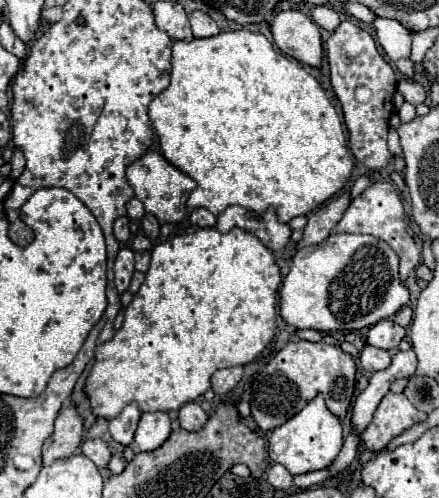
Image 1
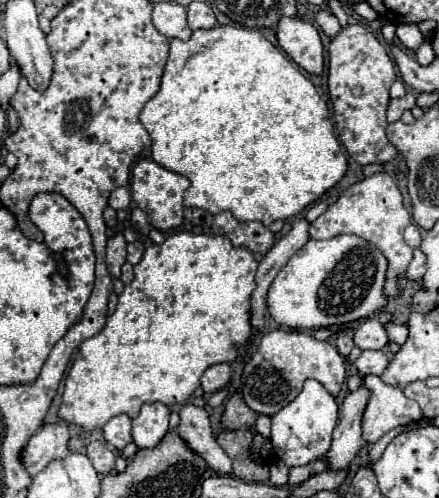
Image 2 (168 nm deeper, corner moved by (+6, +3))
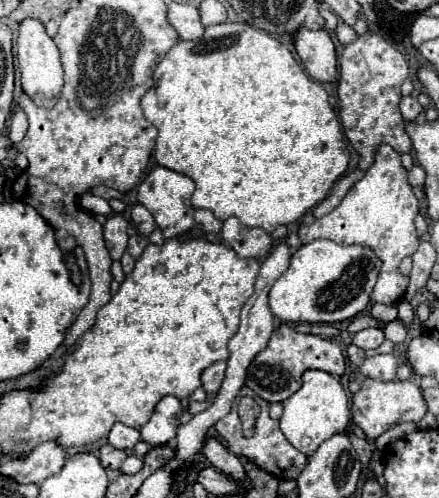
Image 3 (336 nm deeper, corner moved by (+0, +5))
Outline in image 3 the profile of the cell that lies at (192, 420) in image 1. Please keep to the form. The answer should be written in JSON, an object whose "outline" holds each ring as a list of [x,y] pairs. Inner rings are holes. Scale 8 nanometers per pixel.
{"outline":[[[208,438],[204,444],[204,456],[210,460],[210,464],[214,464],[214,468],[218,468],[220,472],[224,472],[226,476],[230,476],[236,482],[244,482],[246,480],[246,472],[244,466],[240,462],[240,458],[236,454],[232,454],[222,442],[218,442],[216,438]]]}

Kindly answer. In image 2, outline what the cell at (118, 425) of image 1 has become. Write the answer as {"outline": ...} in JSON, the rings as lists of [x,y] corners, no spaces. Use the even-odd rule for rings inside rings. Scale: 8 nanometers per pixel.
{"outline":[[[120,414],[120,416],[114,416],[102,430],[104,430],[104,438],[106,442],[110,442],[114,448],[122,450],[130,440],[130,418],[126,414]]]}

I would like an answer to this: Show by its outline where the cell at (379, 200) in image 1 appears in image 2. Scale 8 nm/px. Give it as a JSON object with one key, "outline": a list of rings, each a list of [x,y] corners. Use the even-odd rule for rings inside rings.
{"outline":[[[386,172],[380,174],[372,174],[356,184],[352,184],[350,188],[346,188],[338,202],[334,202],[322,216],[318,216],[312,224],[310,224],[310,238],[318,238],[318,240],[326,240],[338,234],[356,234],[364,240],[368,240],[370,244],[378,246],[384,256],[388,258],[388,272],[386,272],[386,284],[384,284],[384,292],[386,296],[394,298],[400,294],[398,288],[398,278],[406,274],[406,268],[412,260],[412,248],[404,242],[404,228],[410,224],[410,214],[402,204],[402,194],[394,182],[392,176],[388,176]]]}

